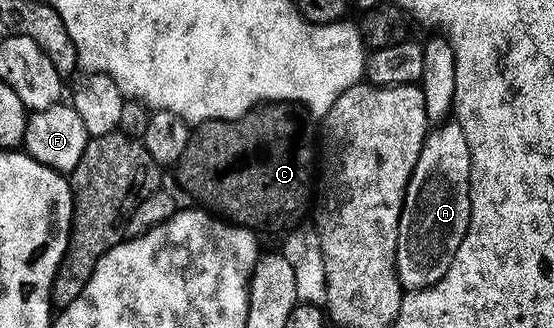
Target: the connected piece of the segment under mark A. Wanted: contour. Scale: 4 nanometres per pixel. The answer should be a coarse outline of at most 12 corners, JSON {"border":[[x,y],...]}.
{"border":[[433,130],[406,215],[408,279],[443,281],[472,229],[472,143]]}

